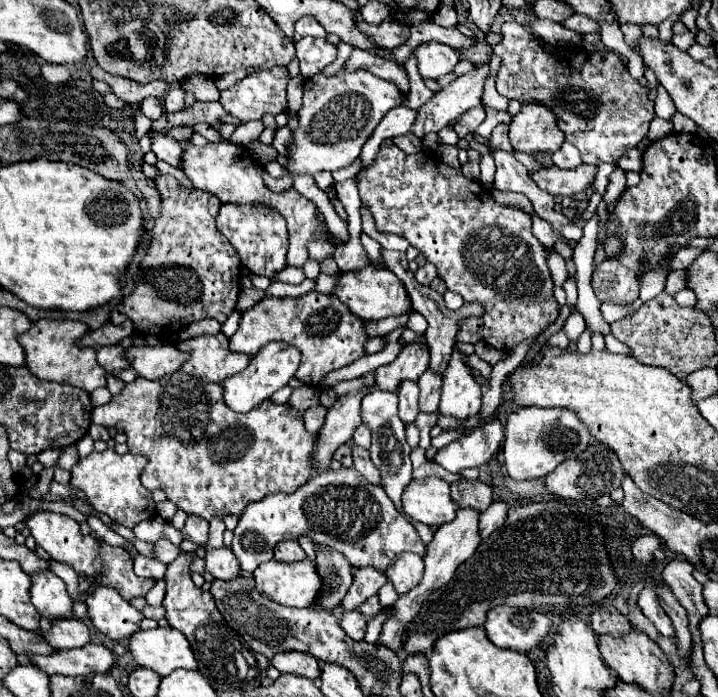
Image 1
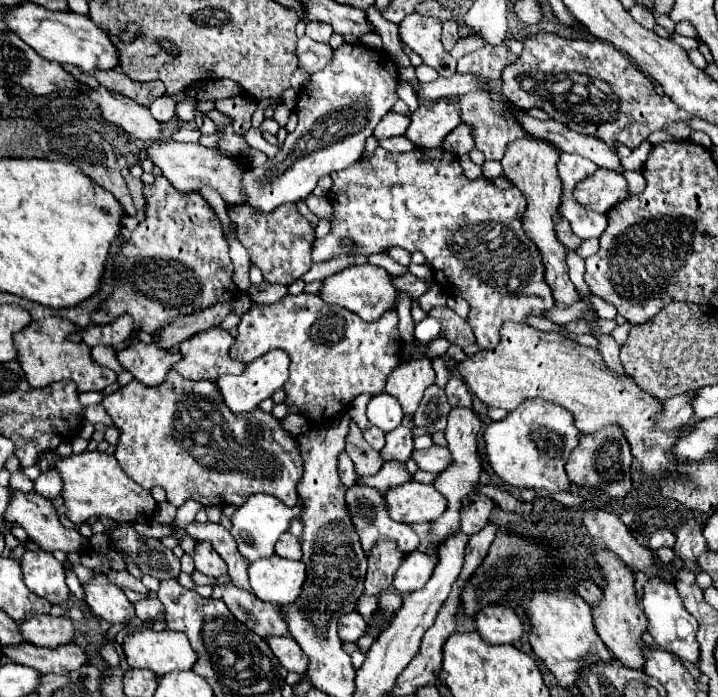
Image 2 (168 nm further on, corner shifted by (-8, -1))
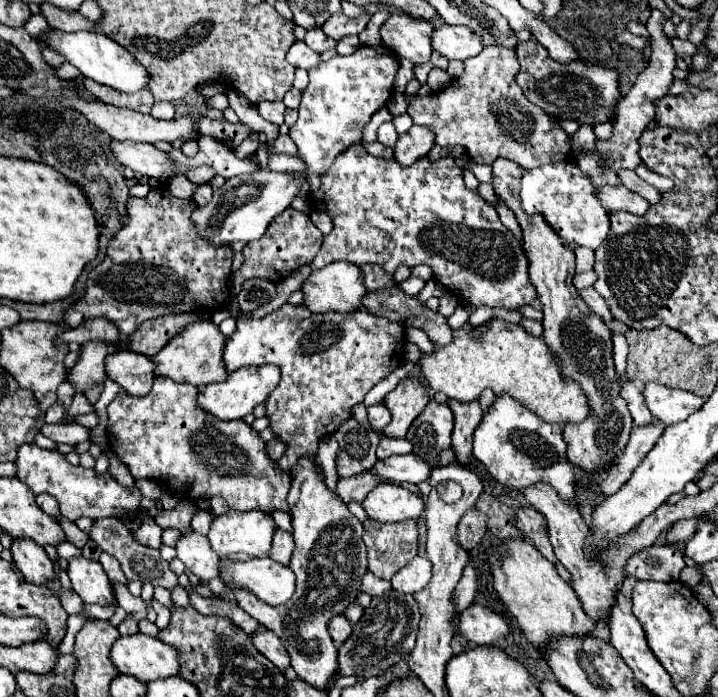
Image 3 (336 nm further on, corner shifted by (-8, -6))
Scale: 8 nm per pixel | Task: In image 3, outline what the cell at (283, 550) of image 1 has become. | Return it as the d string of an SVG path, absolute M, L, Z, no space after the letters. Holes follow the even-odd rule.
M277 528L271 550L269 550L269 556L279 564L289 564L291 554L293 554L293 536L291 536L291 532L285 532L285 530Z

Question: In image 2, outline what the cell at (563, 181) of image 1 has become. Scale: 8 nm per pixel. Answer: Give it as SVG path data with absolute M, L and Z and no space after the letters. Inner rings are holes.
M597 169L587 181L575 185L575 201L585 209L607 213L613 205L627 197L627 183L621 173L611 173L607 169Z

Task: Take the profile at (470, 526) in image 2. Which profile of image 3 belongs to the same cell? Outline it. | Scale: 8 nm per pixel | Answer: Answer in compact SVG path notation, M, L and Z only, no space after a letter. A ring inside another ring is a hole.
M475 508L467 510L467 514L461 518L459 522L459 530L457 530L457 540L463 546L463 550L473 550L481 538L487 532L487 516Z

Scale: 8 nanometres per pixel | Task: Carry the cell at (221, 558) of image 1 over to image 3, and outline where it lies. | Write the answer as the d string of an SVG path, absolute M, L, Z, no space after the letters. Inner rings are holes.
M191 532L191 534L181 534L177 544L177 558L187 566L187 570L195 576L199 576L203 582L217 578L217 566L219 566L219 556L211 550L209 538Z

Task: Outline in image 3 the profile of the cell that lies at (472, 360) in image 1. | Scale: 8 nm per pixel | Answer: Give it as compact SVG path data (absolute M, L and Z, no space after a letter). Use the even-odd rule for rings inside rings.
M410 326L406 327L405 337L408 342L416 344L421 352L425 352L426 354L433 352L434 345L427 338L427 335L423 330Z

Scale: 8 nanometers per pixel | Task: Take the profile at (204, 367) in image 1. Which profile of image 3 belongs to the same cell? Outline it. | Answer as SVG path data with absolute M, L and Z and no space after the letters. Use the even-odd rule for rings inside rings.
M199 320L191 326L185 326L183 332L179 332L163 350L159 350L157 356L151 360L155 362L155 374L167 376L175 382L187 382L197 388L203 388L211 382L223 382L227 378L227 370L223 364L223 348L225 348L225 336L221 334L219 326L211 320Z

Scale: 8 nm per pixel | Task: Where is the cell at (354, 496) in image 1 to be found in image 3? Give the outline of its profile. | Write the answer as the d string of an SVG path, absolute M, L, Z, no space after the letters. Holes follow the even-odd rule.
M261 510L235 512L215 516L209 542L219 556L229 556L235 552L245 552L255 558L267 556L271 548L271 536L275 532L275 522L269 514Z

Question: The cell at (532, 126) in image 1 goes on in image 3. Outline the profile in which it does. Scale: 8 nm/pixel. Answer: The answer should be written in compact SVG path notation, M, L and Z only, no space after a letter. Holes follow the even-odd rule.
M499 158L491 164L493 168L493 190L495 194L515 212L517 222L523 228L523 248L529 260L531 284L537 290L541 312L543 312L543 340L555 354L559 362L559 372L563 380L579 382L589 398L591 414L581 424L563 426L563 440L567 442L567 458L571 464L579 466L585 472L603 472L611 462L617 460L617 454L627 446L631 434L631 414L625 406L625 400L619 396L617 372L613 366L613 342L611 330L607 324L583 302L573 286L575 276L575 254L565 248L559 236L547 226L541 216L525 216L519 206L519 180L523 168L507 158Z

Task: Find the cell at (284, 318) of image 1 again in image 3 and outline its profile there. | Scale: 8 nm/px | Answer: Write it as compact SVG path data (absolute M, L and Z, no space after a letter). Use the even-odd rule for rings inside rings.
M283 304L265 318L239 318L237 330L225 342L223 362L229 372L243 366L273 364L281 370L277 388L267 396L269 430L287 450L277 468L293 474L301 456L315 462L317 444L351 416L351 408L401 362L403 326L359 308L355 314L311 314L303 304Z

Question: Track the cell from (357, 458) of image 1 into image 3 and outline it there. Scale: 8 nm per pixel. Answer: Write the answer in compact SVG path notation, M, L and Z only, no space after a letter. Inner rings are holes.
M349 418L339 426L339 430L335 430L335 438L339 442L339 452L335 458L339 478L361 474L375 464L375 450L381 438L373 428Z

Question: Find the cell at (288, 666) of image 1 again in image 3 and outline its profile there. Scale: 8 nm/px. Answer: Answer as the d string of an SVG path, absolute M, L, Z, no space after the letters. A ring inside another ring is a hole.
M259 628L255 634L251 634L251 642L253 646L269 660L273 662L281 672L285 668L289 668L289 656L287 650L283 648L283 644L279 642L279 638L275 638L275 634L271 634L265 628Z

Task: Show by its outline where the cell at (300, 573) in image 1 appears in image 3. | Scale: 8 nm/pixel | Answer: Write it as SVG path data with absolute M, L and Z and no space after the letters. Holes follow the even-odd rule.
M221 558L219 578L227 588L247 590L269 606L287 602L295 592L293 570L271 558L251 558L245 562Z

